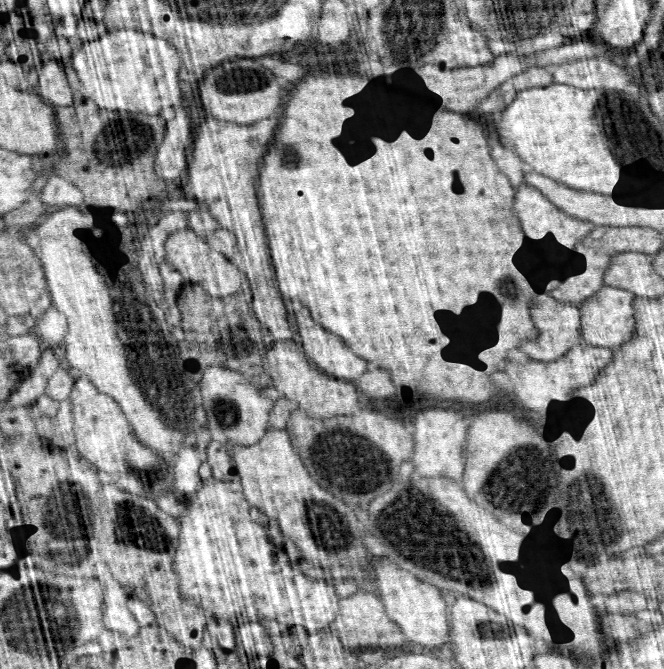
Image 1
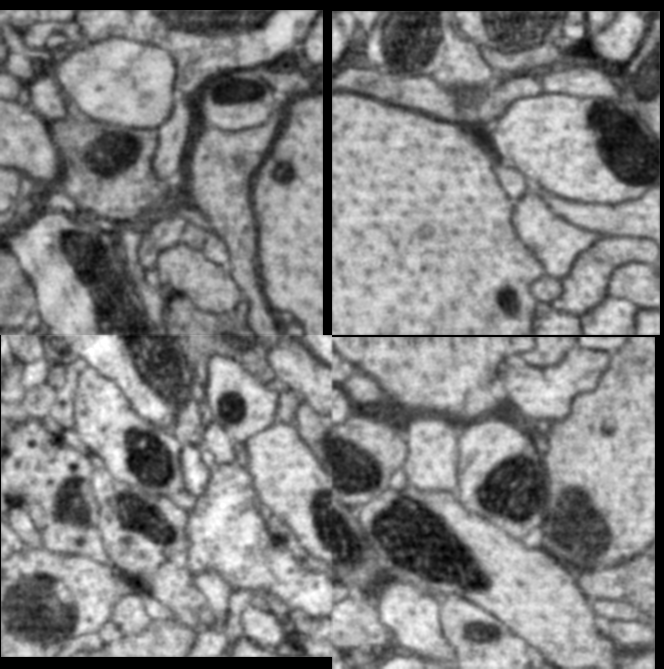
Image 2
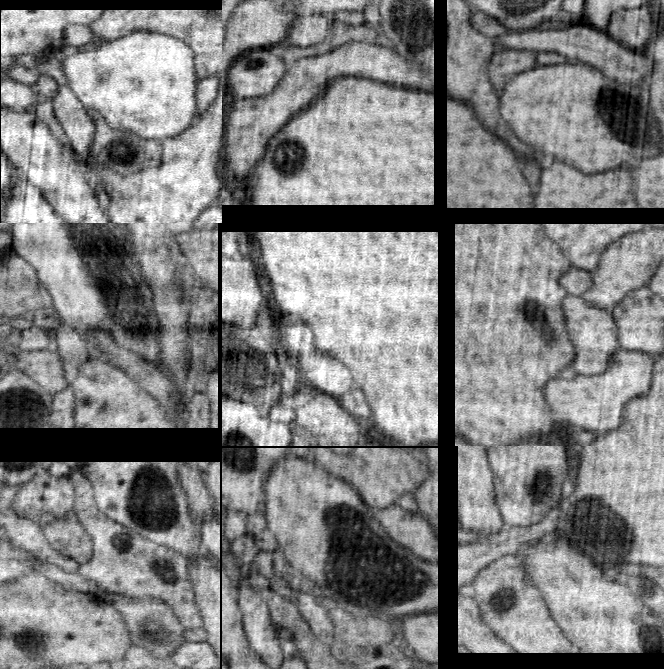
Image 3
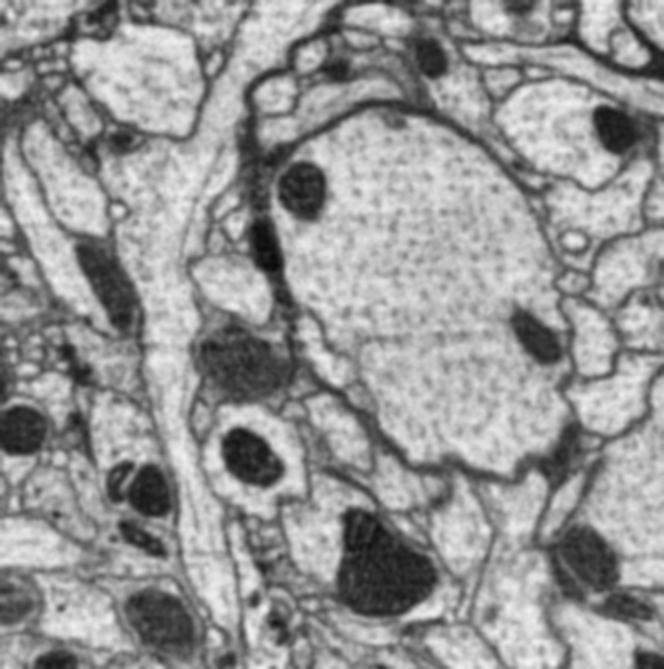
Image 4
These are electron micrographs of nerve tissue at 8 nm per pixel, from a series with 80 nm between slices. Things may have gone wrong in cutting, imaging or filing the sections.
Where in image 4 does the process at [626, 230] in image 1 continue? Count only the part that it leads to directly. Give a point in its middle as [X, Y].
[625, 264]

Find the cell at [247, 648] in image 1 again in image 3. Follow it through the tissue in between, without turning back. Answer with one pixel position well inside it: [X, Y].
[261, 635]

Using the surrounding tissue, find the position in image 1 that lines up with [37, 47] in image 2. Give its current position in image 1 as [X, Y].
[47, 38]

